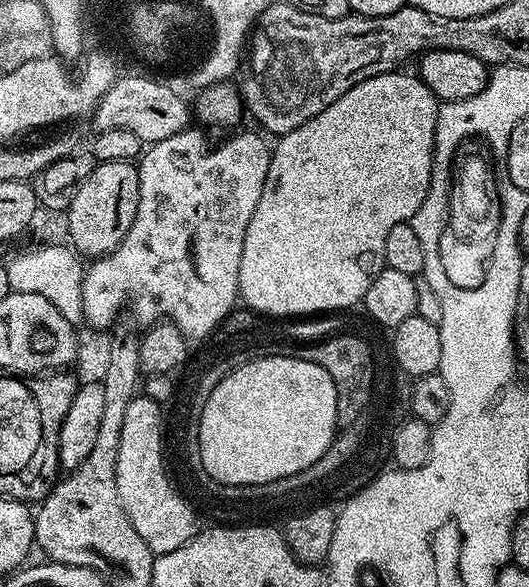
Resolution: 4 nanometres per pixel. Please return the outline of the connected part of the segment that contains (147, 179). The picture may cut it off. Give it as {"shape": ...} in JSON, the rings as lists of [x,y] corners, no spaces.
{"shape":[[[195,127],[182,129],[177,135],[169,135],[169,139],[161,139],[148,144],[144,148],[137,161],[139,171],[139,202],[137,203],[137,215],[118,247],[107,253],[104,257],[94,258],[86,266],[83,282],[81,283],[81,303],[83,304],[83,319],[89,326],[95,329],[110,330],[120,320],[119,312],[128,305],[131,313],[143,324],[143,327],[150,327],[161,321],[170,321],[171,324],[182,331],[183,336],[192,342],[210,338],[216,332],[215,329],[231,313],[235,301],[240,300],[239,296],[239,272],[241,271],[241,247],[245,243],[245,227],[249,227],[249,219],[253,219],[253,210],[257,208],[257,199],[261,199],[261,187],[265,187],[265,175],[269,175],[269,163],[271,162],[270,144],[266,145],[260,134],[239,133],[220,145],[210,145]]]}

